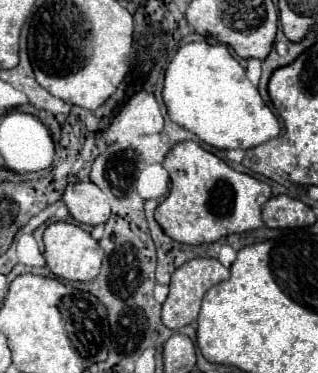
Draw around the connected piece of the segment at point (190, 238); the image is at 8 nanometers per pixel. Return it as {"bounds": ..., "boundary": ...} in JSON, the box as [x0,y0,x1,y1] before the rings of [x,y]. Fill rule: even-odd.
{"bounds":[156,140,272,244],"boundary":[[[184,140],[174,144],[164,158],[164,168],[170,172],[172,188],[156,208],[156,222],[170,238],[182,244],[218,242],[228,234],[242,234],[264,224],[262,206],[272,196],[270,186],[250,174],[230,168],[198,142]]]}

